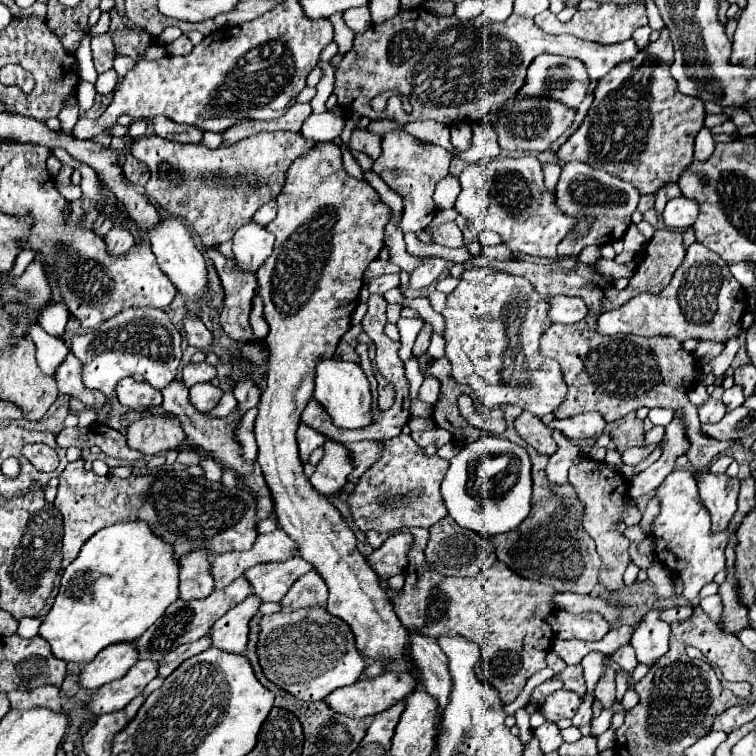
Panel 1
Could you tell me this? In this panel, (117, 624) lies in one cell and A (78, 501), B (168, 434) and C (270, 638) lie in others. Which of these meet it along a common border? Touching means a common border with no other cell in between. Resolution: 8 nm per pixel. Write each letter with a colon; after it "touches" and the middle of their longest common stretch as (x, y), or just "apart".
A: touches (119, 522)
B: apart
C: apart

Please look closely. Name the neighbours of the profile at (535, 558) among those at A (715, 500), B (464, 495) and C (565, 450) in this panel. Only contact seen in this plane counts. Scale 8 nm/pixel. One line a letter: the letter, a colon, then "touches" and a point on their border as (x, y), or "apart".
A: apart
B: touches (523, 520)
C: touches (548, 479)

